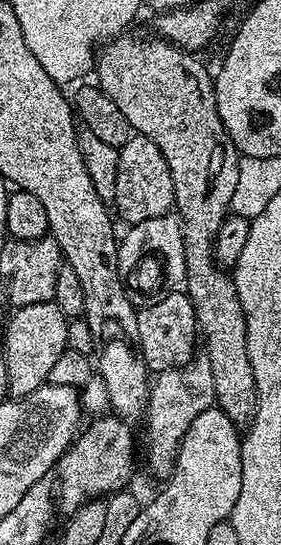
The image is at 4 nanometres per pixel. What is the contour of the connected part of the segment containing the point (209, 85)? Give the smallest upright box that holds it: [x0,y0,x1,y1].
[94,31,258,427]

